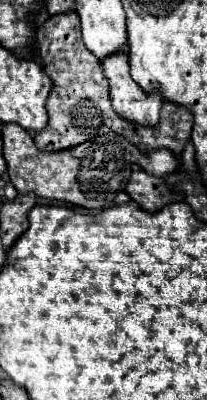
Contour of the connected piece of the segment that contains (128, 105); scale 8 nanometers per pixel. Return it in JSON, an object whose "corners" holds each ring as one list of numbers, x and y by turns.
{"corners":[[113,53,113,57,105,57,101,61,103,73,111,87,111,101,115,111,129,121,141,125,155,125,159,121,159,111,163,105,163,97,159,91,143,91,129,75,129,63,125,53]]}

